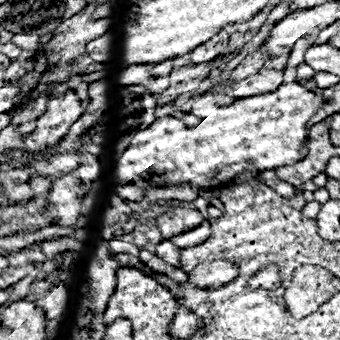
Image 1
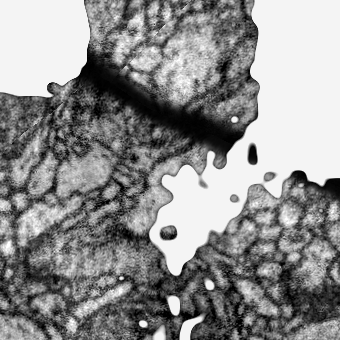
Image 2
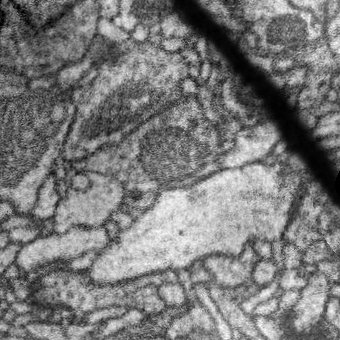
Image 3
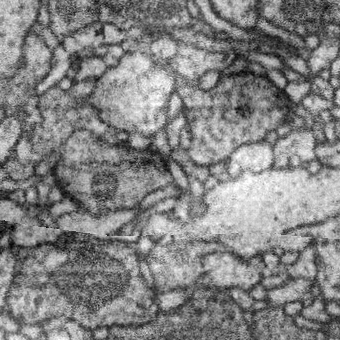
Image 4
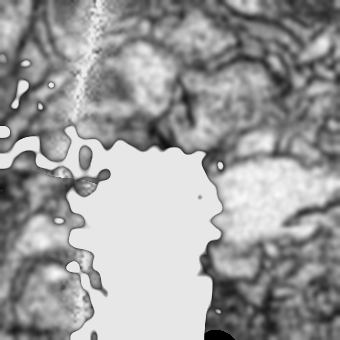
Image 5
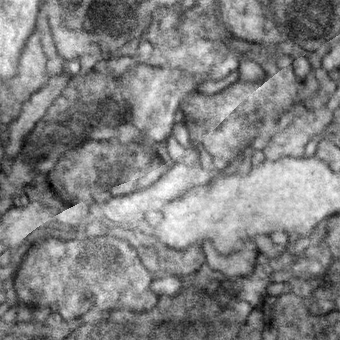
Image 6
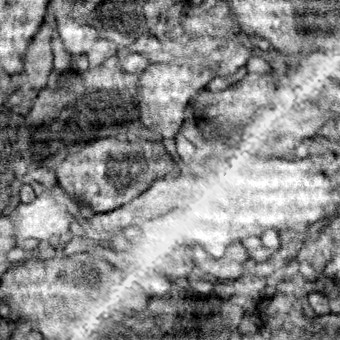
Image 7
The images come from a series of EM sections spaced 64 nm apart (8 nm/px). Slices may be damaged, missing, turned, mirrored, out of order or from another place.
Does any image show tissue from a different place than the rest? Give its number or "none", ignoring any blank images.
1

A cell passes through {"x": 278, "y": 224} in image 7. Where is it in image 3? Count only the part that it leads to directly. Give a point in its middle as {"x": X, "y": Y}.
{"x": 229, "y": 211}

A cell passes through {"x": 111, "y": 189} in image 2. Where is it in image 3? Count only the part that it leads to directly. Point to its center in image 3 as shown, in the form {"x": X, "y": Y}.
{"x": 43, "y": 251}

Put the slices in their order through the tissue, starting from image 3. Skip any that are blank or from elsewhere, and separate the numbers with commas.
3, 2, 7, 6, 5, 4

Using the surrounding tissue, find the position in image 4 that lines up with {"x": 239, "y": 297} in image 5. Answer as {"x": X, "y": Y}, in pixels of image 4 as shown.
{"x": 237, "y": 305}

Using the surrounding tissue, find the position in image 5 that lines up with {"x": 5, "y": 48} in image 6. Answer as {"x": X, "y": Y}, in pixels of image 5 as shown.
{"x": 1, "y": 45}

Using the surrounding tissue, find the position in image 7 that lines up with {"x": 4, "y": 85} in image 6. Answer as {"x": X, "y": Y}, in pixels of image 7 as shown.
{"x": 12, "y": 82}

